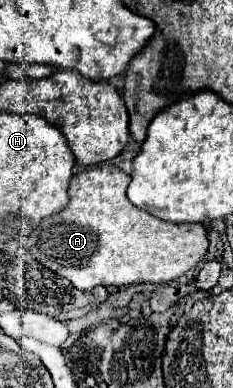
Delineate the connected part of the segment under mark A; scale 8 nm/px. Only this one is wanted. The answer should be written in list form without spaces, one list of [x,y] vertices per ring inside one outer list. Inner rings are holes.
[[[111,163],[77,173],[69,185],[69,205],[43,219],[41,225],[29,235],[29,251],[47,269],[69,279],[77,289],[93,289],[97,285],[127,287],[135,283],[161,283],[173,281],[193,269],[207,253],[209,241],[203,225],[175,225],[149,215],[147,211],[135,207],[127,199],[127,187],[131,177]]]

